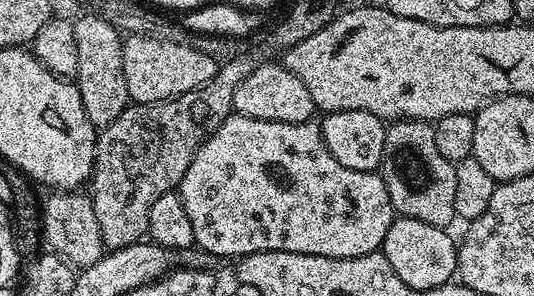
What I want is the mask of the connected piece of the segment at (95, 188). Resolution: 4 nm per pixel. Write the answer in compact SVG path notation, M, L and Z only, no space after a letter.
M260 49L253 53L239 52L217 68L210 83L158 103L129 104L114 123L99 130L90 196L98 227L102 227L102 239L109 250L130 247L147 234L150 207L154 207L160 196L179 186L206 138L232 116L232 100L238 83L264 60Z

